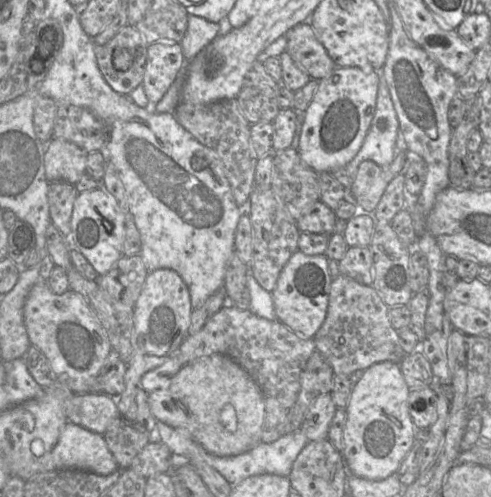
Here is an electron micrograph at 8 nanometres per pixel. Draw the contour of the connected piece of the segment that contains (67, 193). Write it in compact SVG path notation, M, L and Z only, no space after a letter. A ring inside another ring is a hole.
M66 181L49 184L48 205L51 222L65 237L71 232L72 211L78 193L75 185Z

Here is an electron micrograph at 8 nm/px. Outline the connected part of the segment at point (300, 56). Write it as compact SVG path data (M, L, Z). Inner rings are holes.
M303 22L294 26L285 35L287 35L288 39L286 52L289 53L293 61L312 79L321 80L332 74L336 65L317 38L316 32L309 22Z

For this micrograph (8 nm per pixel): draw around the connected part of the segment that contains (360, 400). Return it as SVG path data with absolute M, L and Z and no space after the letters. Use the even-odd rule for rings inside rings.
M377 362L362 372L358 382L352 386L345 407L341 454L349 473L369 480L382 480L397 471L415 440L416 428L408 411L410 390L397 362Z

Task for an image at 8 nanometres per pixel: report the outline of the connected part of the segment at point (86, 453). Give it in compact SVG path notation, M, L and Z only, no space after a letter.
M68 421L56 445L44 458L43 472L78 469L109 475L118 468L103 435Z

